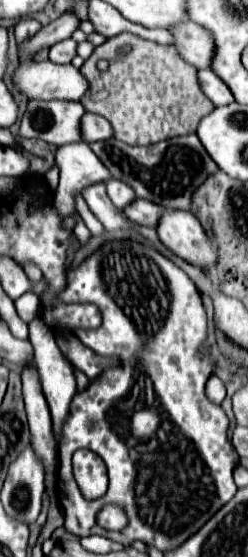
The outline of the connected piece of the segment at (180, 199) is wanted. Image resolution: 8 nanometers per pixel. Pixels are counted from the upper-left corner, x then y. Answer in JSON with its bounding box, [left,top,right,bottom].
[91,134,219,210]

